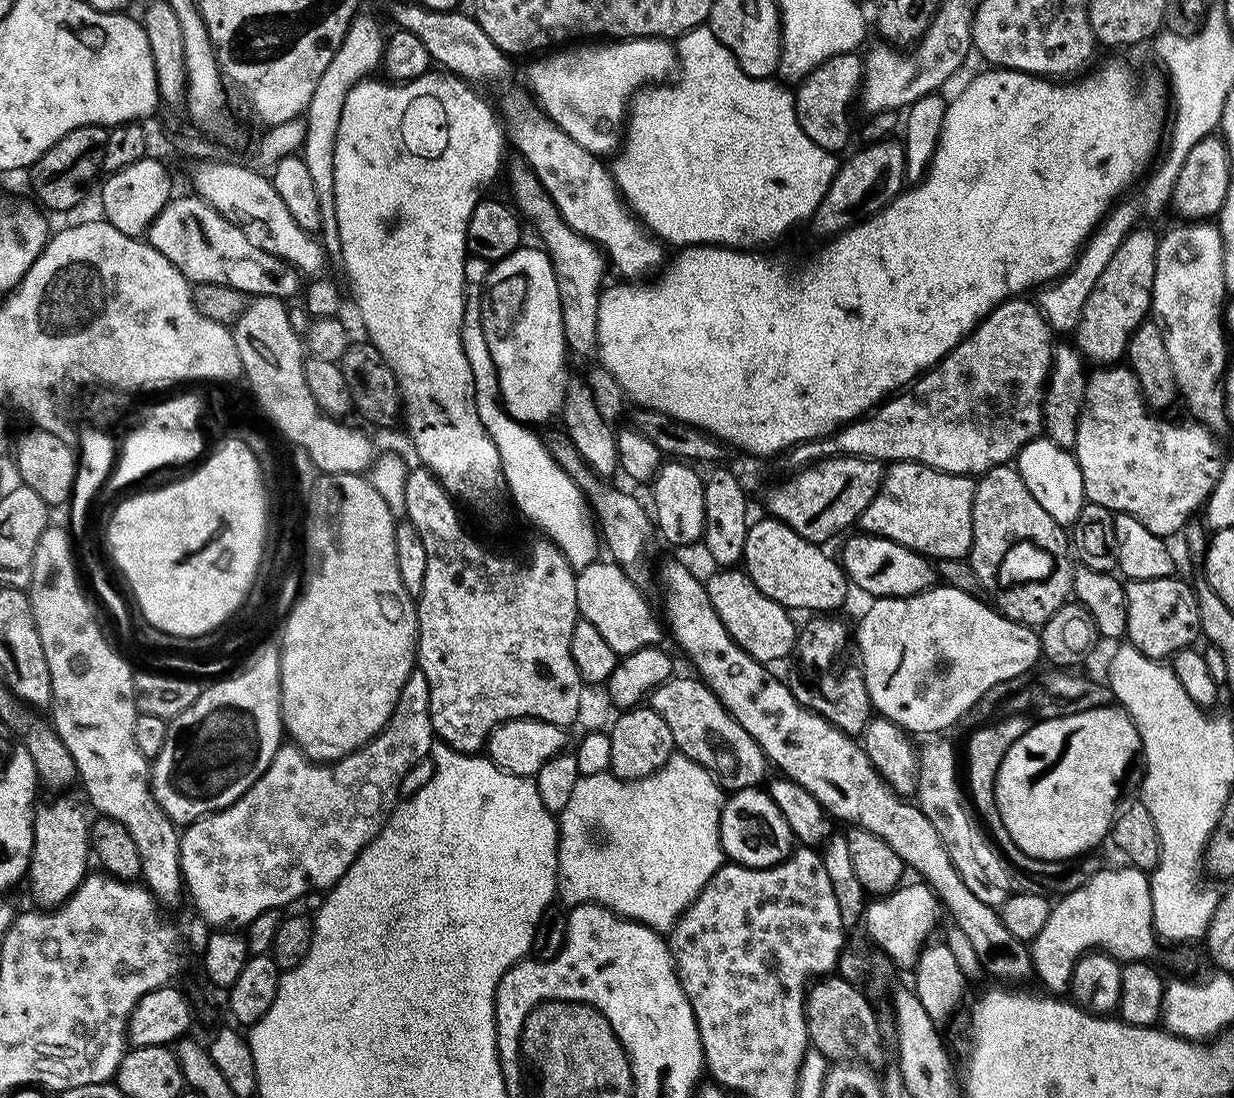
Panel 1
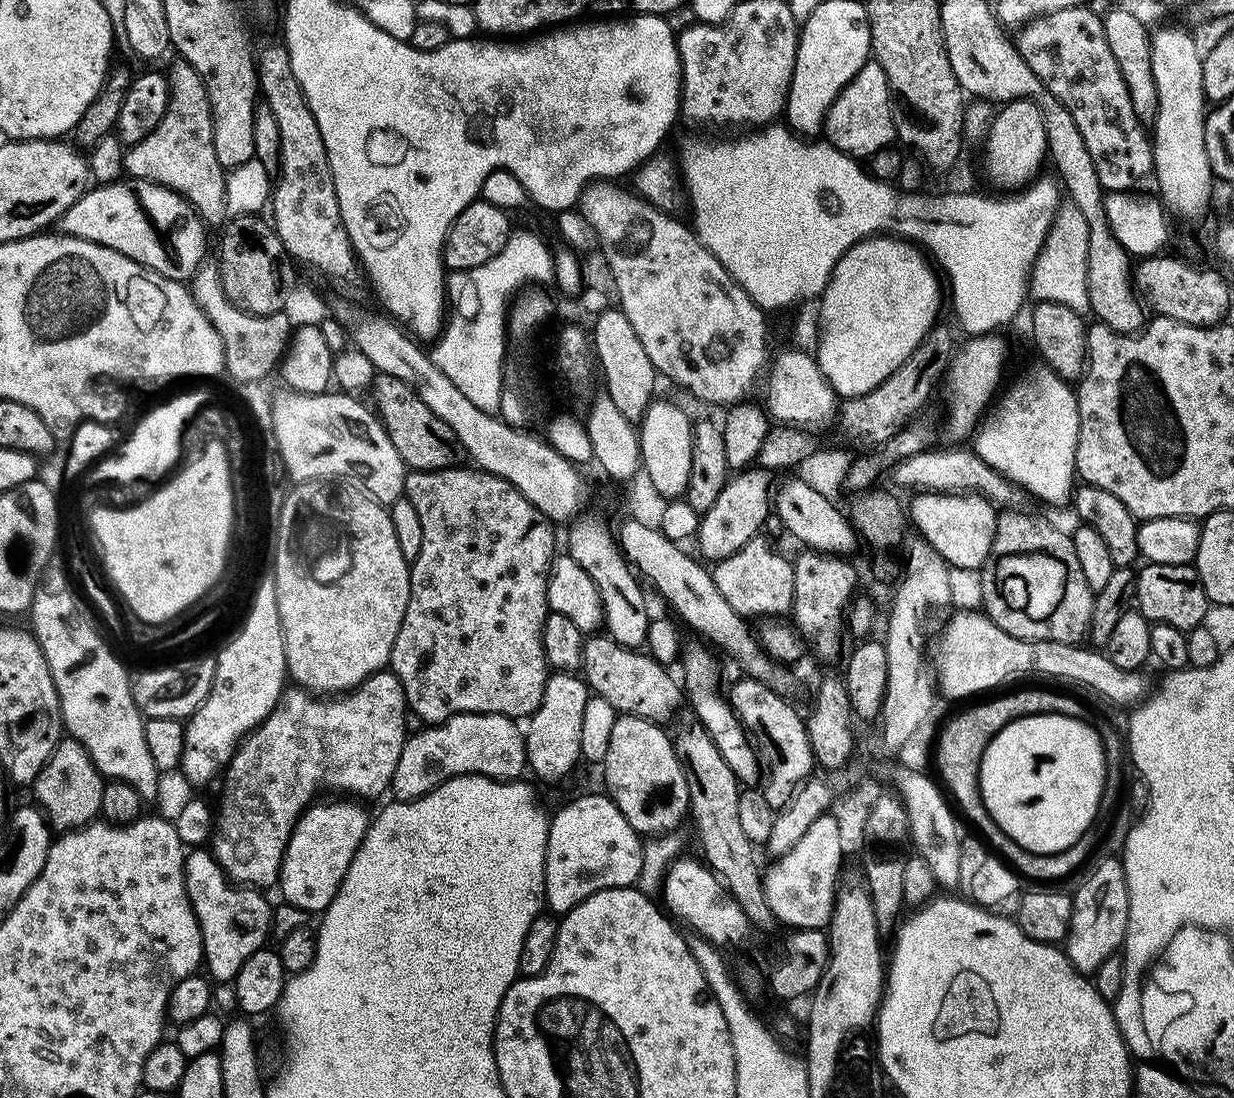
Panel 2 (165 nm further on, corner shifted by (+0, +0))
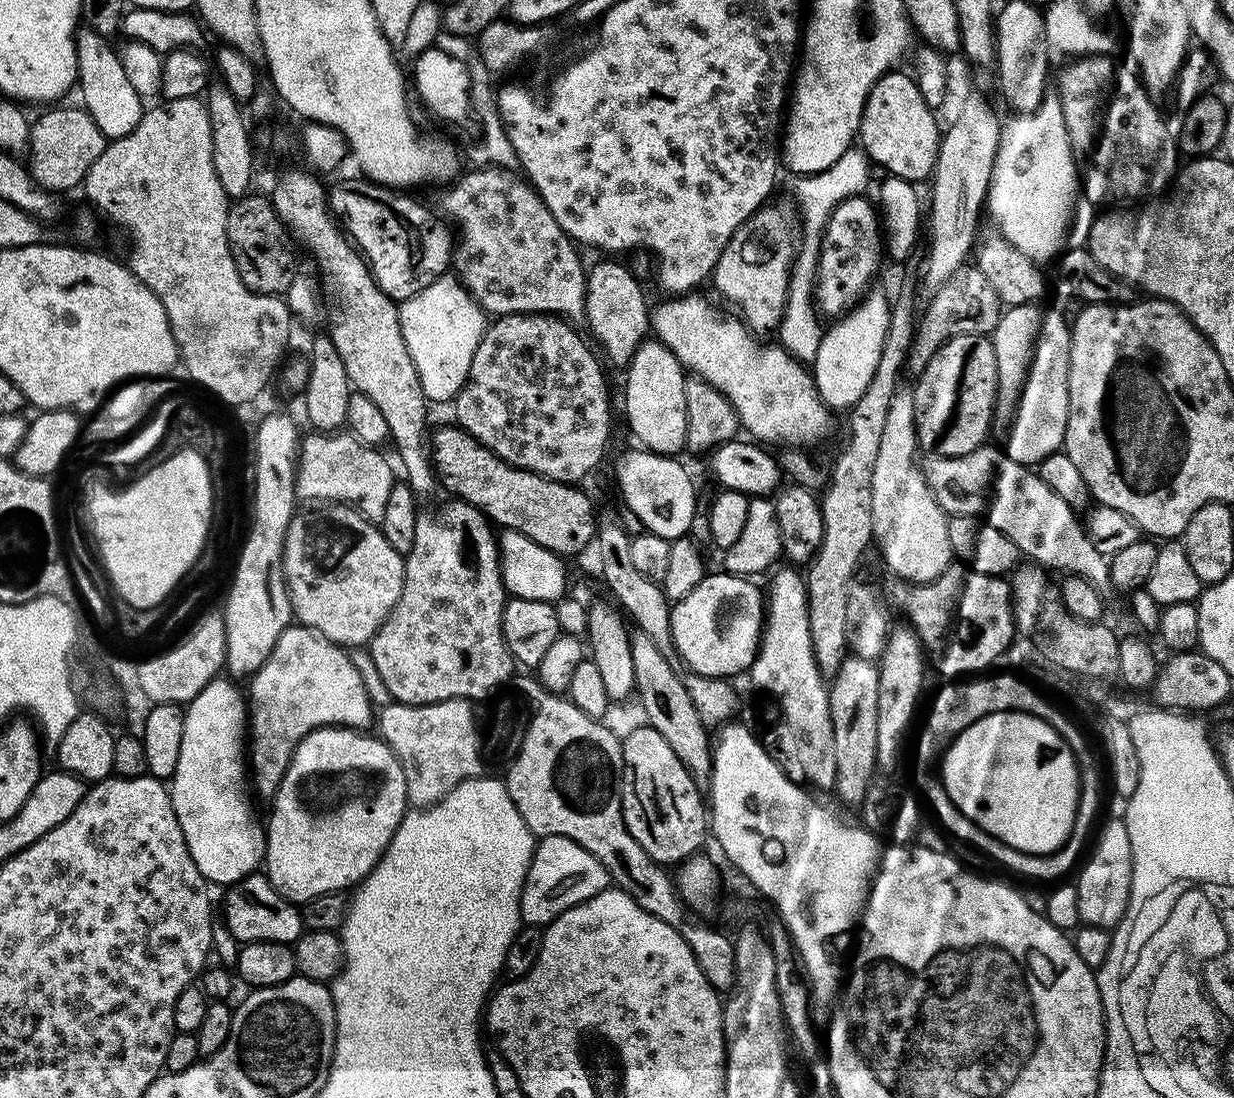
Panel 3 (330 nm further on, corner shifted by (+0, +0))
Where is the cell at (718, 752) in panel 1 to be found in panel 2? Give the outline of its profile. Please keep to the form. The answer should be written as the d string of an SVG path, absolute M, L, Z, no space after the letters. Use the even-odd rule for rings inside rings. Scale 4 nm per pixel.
M596 632L589 635L583 646L583 662L581 671L583 679L586 681L589 689L595 694L606 700L610 706L614 706L617 713L623 715L632 715L645 717L650 721L659 724L666 723L665 721L671 716L672 708L676 707L680 700L683 701L684 694L681 685L665 671L665 665L656 661L654 657L647 653L624 648L612 637L602 632Z

